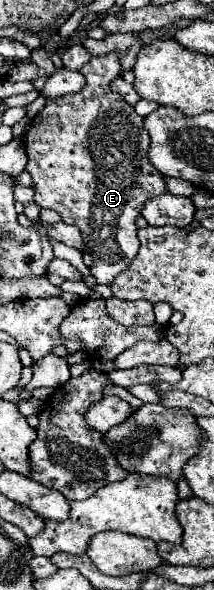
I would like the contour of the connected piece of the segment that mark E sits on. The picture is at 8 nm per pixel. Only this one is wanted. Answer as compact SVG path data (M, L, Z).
M118 52L94 56L80 72L86 78L84 88L78 94L46 100L46 106L38 112L36 120L32 120L32 126L24 136L28 154L26 170L32 176L34 202L42 208L56 210L66 224L80 228L84 246L94 258L90 266L92 276L98 284L112 286L114 278L128 270L130 262L136 258L140 246L136 238L136 218L148 198L166 192L166 178L148 160L150 136L144 130L144 118L136 114L120 94L112 94L110 90L110 82L122 74Z

